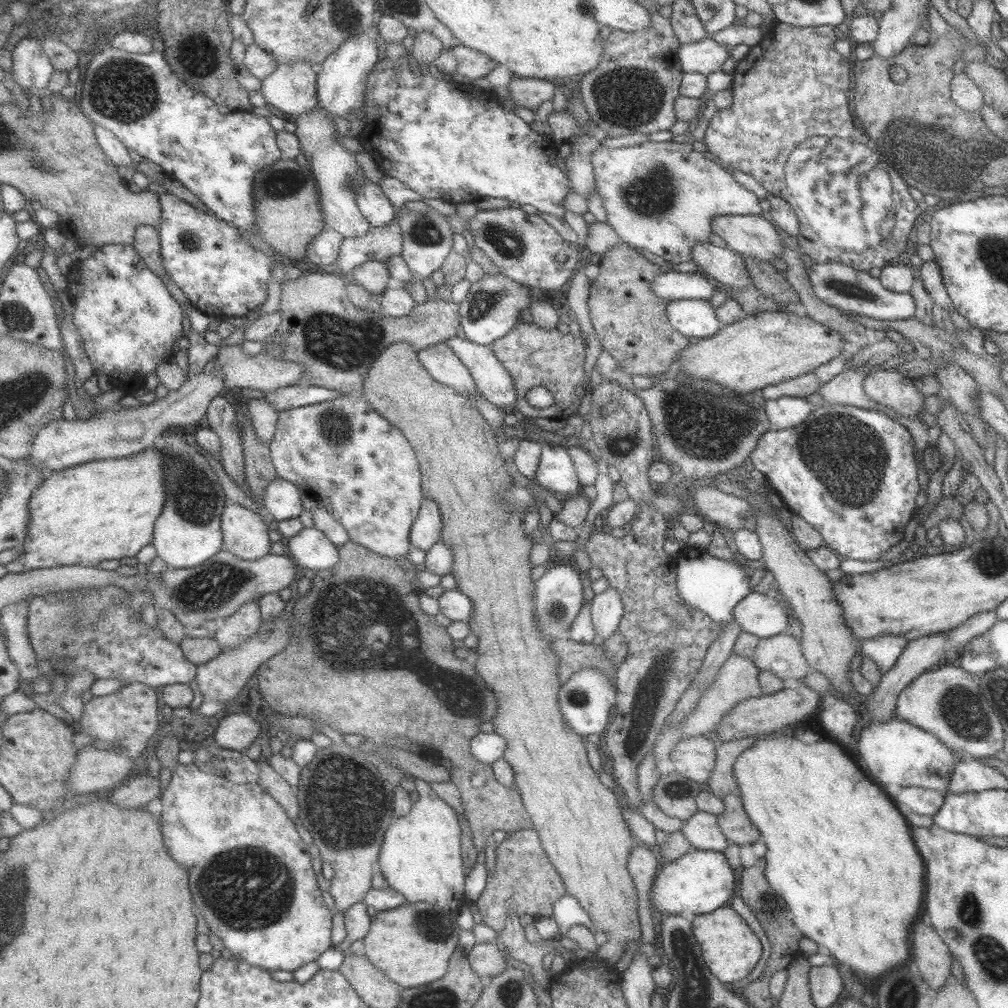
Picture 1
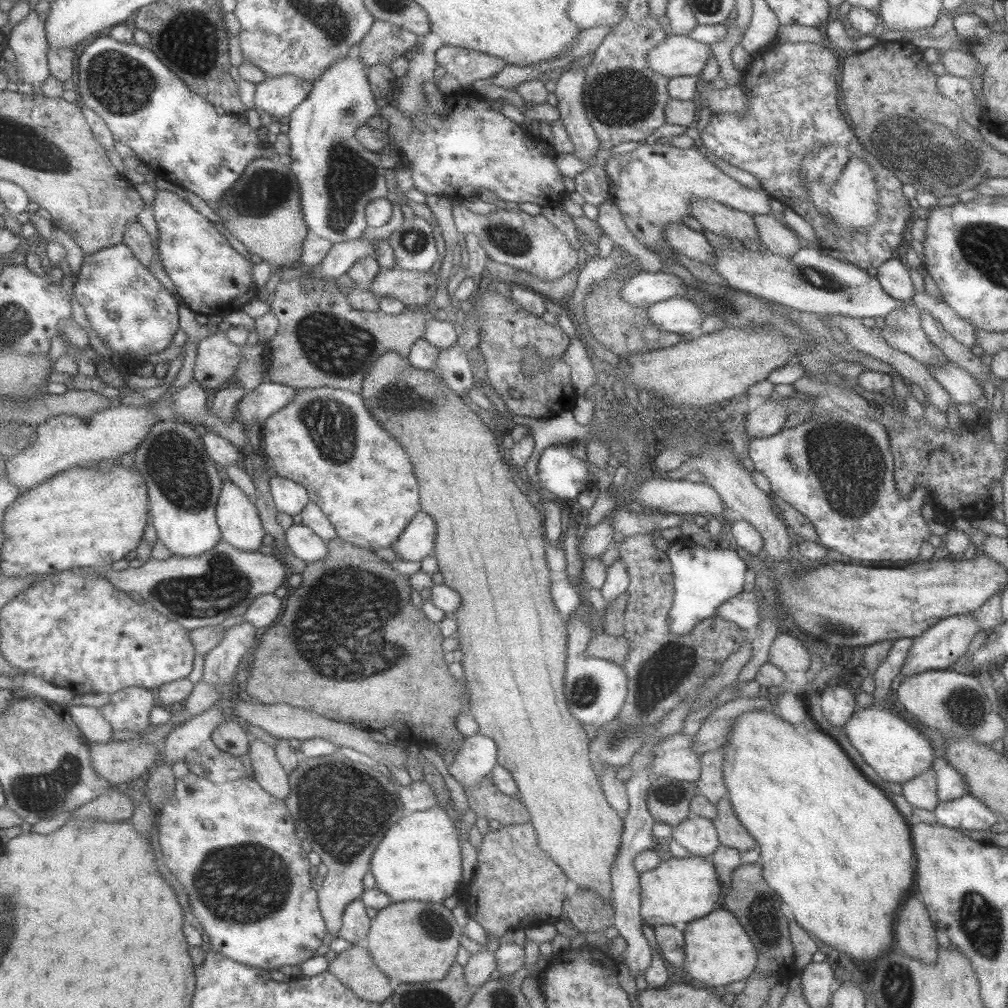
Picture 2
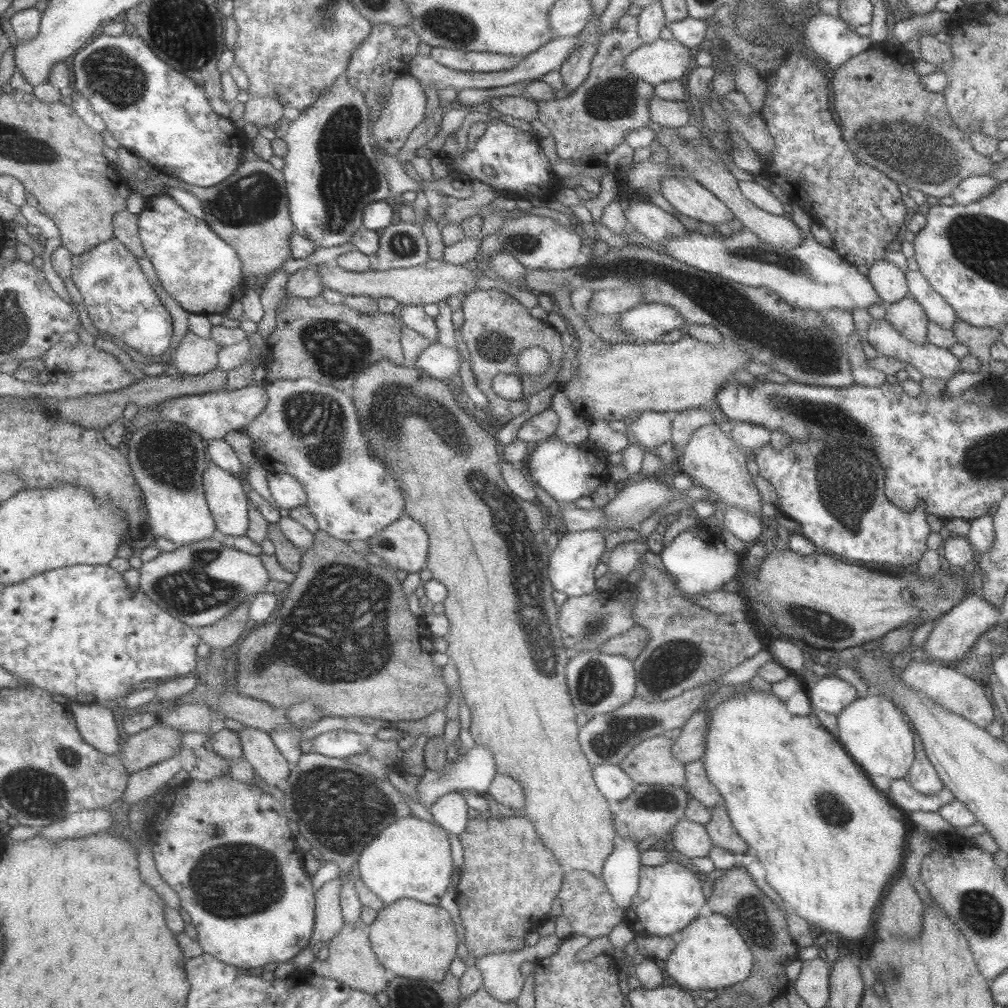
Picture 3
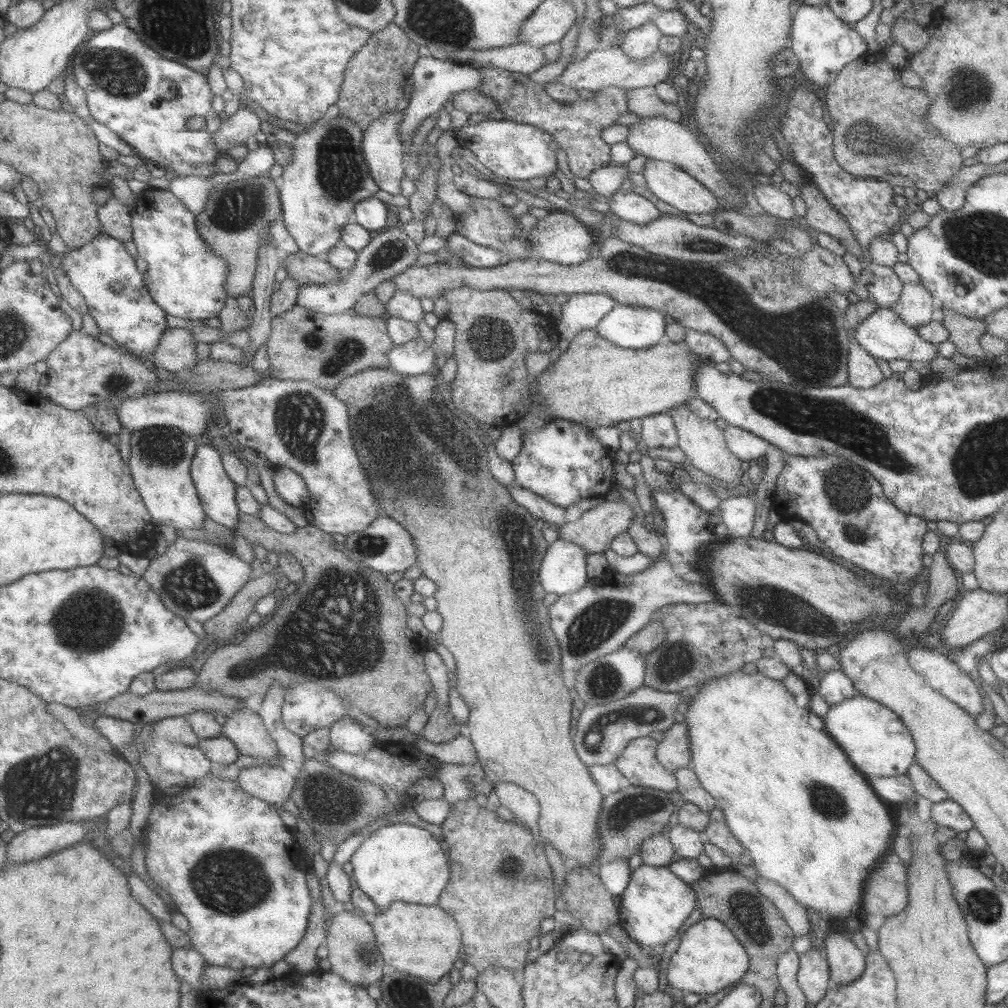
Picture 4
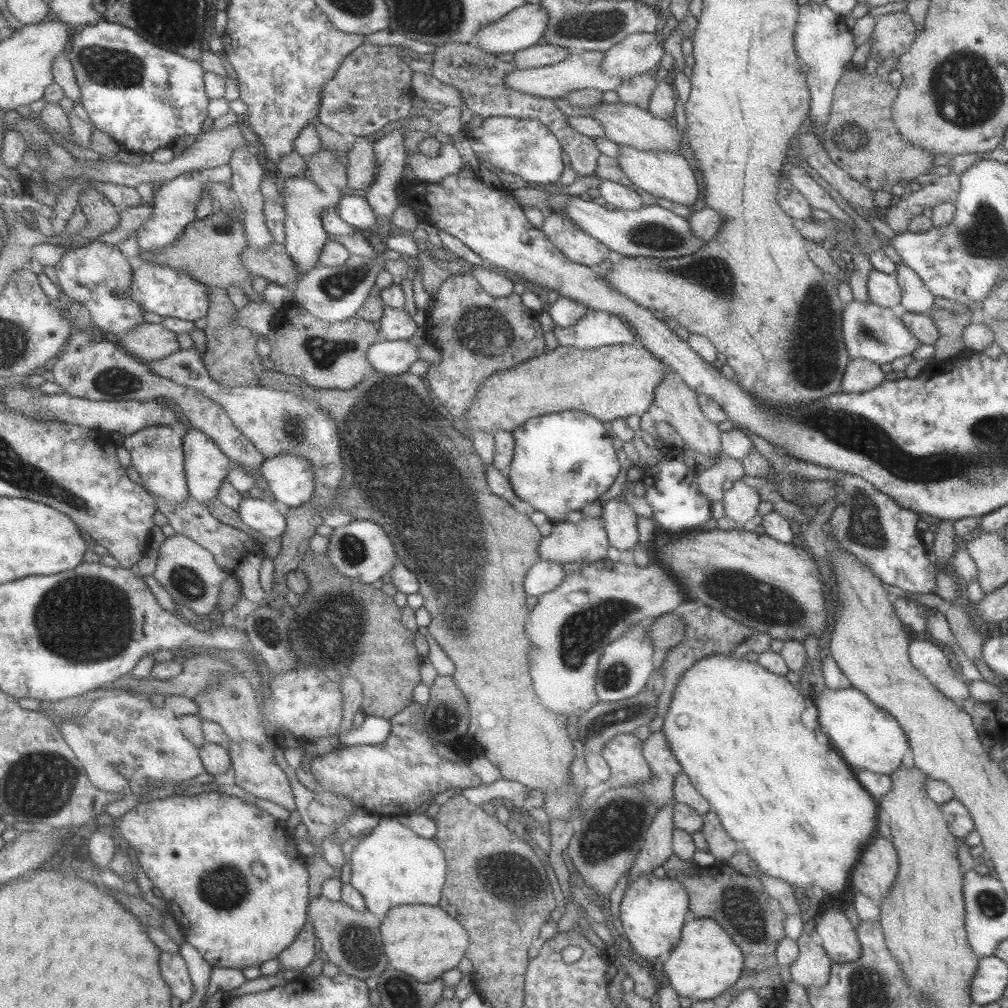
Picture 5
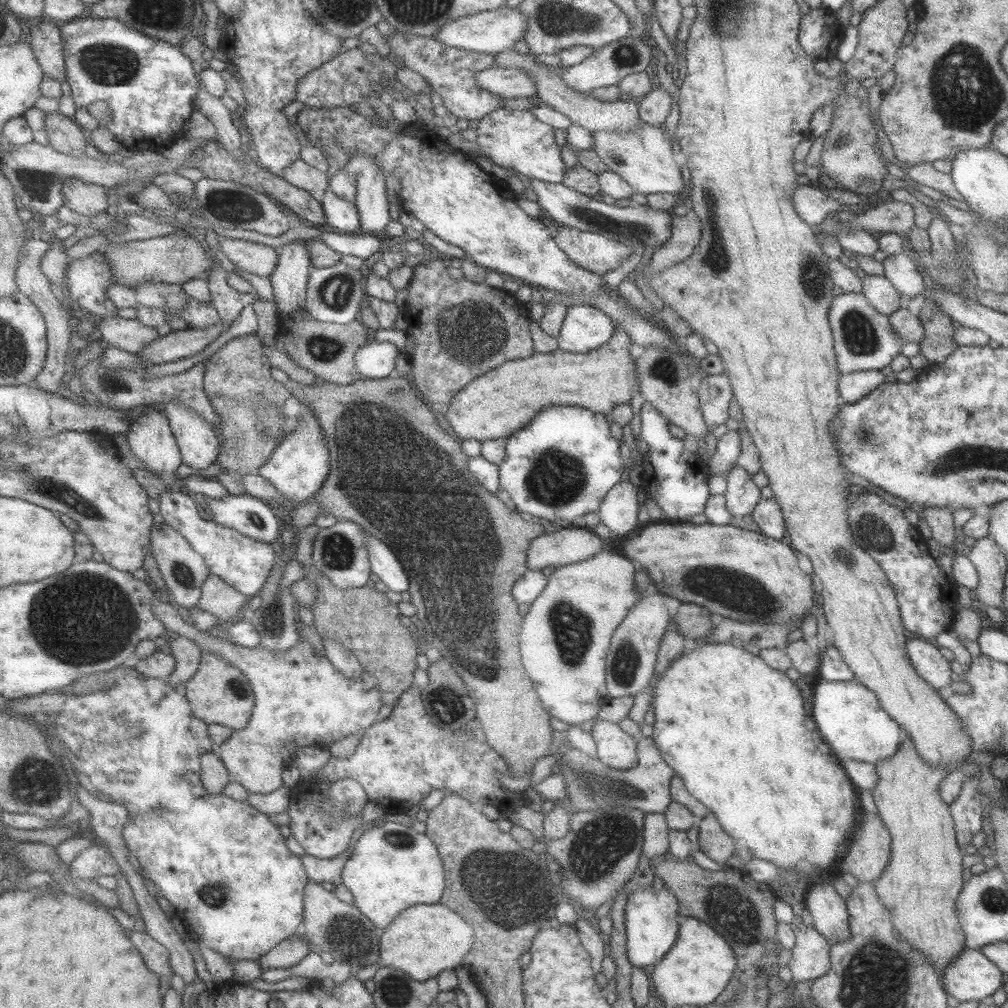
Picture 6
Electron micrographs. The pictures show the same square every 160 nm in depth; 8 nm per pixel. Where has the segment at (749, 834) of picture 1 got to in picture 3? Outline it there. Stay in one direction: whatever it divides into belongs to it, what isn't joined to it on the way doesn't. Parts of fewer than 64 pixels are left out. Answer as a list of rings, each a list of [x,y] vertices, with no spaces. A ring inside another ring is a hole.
[[[724,802],[712,808],[711,819],[705,824],[714,845],[739,856],[751,852],[749,844],[736,832]]]

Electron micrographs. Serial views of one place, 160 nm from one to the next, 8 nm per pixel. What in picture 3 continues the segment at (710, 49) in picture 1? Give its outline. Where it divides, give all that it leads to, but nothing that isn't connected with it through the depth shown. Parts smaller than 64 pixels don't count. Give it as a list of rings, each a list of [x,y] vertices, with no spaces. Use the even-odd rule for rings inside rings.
[[[658,38],[654,43],[641,45],[624,60],[624,69],[652,87],[662,82],[679,80],[692,68],[690,48],[676,40]]]

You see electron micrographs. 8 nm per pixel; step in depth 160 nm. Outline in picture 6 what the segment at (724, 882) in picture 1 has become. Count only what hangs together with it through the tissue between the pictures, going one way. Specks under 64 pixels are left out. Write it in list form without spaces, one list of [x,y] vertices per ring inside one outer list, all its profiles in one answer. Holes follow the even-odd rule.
[[[653,887],[641,888],[629,894],[626,905],[627,955],[632,966],[646,969],[657,965],[672,948],[679,935],[683,918],[679,914],[679,902],[675,894],[665,887],[654,891]]]

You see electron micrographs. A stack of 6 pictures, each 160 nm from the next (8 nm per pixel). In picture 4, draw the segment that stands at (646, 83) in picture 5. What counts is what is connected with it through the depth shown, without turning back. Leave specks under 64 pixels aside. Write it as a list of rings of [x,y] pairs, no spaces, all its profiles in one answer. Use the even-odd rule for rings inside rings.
[[[654,87],[626,89],[626,103],[629,112],[639,117],[664,117],[671,121],[681,122],[681,113],[677,105],[664,103]]]

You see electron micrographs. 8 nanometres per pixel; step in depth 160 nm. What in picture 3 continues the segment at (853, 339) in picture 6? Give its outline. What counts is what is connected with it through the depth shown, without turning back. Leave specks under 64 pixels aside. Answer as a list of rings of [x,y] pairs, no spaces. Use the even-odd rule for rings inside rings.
[[[873,319],[867,328],[866,338],[868,342],[877,350],[879,355],[888,358],[897,358],[898,360],[912,364],[925,377],[942,378],[947,380],[962,370],[958,366],[958,357],[950,353],[947,348],[942,348],[928,342],[924,344],[913,343],[909,338],[902,336],[889,322],[884,319]]]

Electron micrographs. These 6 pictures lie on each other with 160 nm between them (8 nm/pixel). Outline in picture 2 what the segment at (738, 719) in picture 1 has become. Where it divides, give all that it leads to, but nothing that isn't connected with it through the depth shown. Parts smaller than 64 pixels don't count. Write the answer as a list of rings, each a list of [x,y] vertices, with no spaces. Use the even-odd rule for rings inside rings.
[[[765,697],[758,698],[734,698],[719,704],[705,718],[700,730],[694,736],[691,748],[696,754],[703,755],[706,752],[722,748],[728,740],[732,723],[743,714],[754,709],[772,709],[772,705]]]

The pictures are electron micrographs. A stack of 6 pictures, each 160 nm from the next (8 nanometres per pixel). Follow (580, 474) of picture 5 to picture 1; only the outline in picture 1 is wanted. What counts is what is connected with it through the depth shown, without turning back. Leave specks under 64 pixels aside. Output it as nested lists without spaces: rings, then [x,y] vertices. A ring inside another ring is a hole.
[[[544,444],[535,478],[554,493],[580,495],[582,491],[570,453],[559,445]]]

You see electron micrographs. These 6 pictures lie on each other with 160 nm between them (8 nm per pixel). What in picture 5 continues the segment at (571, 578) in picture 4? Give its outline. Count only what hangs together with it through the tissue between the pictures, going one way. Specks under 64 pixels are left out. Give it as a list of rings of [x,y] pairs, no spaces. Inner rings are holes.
[[[539,560],[526,574],[526,580],[524,580],[524,592],[527,596],[539,597],[545,592],[550,592],[558,584],[564,582],[567,573],[563,570],[563,565],[560,563]]]

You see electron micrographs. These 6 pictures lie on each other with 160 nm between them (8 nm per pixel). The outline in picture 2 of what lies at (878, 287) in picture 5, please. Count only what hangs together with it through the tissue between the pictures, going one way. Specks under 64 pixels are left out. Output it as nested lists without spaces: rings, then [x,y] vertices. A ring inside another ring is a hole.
[[[888,259],[877,268],[877,279],[884,292],[900,302],[914,297],[915,289],[910,279],[910,267],[900,259]]]

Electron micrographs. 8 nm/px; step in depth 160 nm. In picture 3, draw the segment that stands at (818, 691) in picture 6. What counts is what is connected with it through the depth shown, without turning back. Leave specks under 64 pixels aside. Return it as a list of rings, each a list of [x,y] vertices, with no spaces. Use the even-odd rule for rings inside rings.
[[[872,691],[843,708],[837,714],[838,733],[836,737],[868,775],[876,774],[890,780],[904,778],[914,762],[914,732],[904,720],[901,710],[886,694]]]

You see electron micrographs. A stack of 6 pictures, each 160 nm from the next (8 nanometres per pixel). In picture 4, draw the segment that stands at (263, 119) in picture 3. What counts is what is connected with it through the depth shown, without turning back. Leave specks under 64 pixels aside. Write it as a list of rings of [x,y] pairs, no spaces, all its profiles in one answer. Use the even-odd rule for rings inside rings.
[[[246,107],[240,108],[224,121],[218,132],[215,132],[215,141],[219,145],[220,152],[226,152],[229,156],[232,149],[248,144],[248,140],[256,136],[260,128],[262,118]]]

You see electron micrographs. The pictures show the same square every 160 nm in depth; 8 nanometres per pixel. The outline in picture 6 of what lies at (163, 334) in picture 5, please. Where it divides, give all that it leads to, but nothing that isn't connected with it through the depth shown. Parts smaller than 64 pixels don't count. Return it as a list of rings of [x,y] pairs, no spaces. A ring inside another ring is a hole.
[[[118,315],[102,319],[100,331],[104,345],[114,346],[138,354],[161,337],[156,327],[146,326],[141,320]]]

